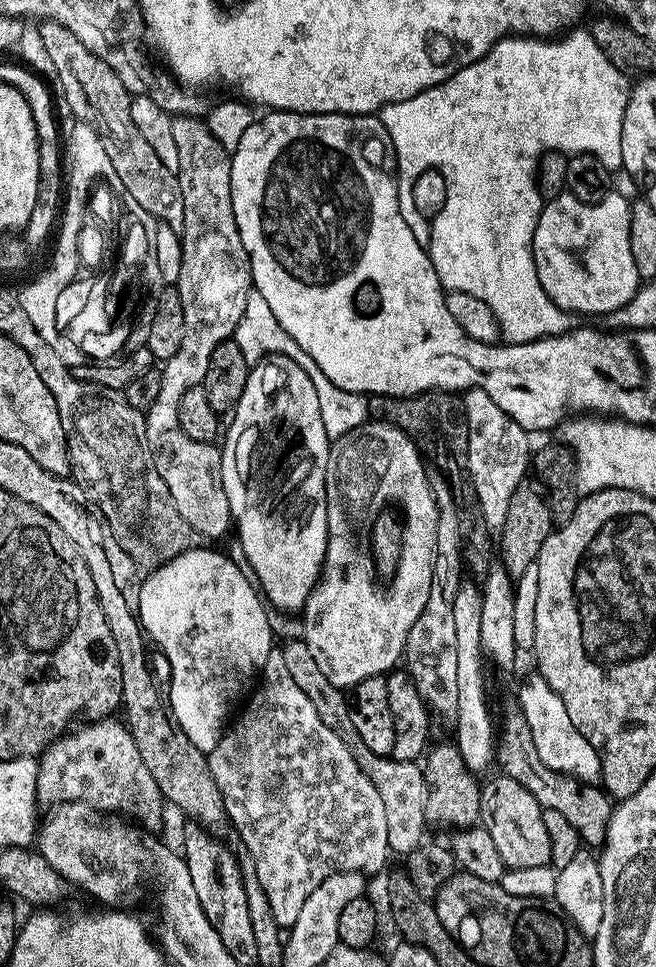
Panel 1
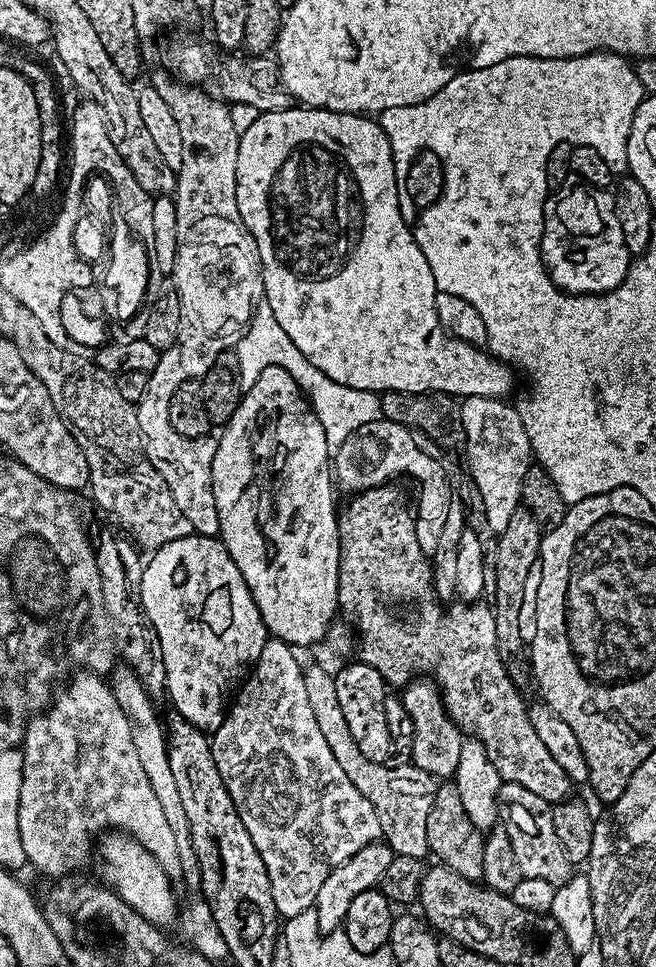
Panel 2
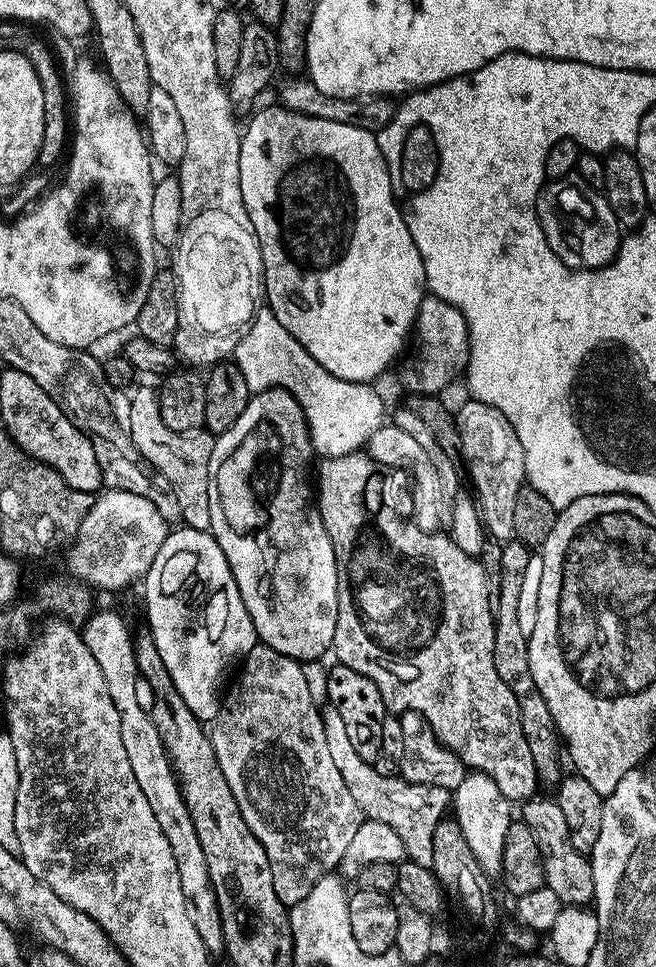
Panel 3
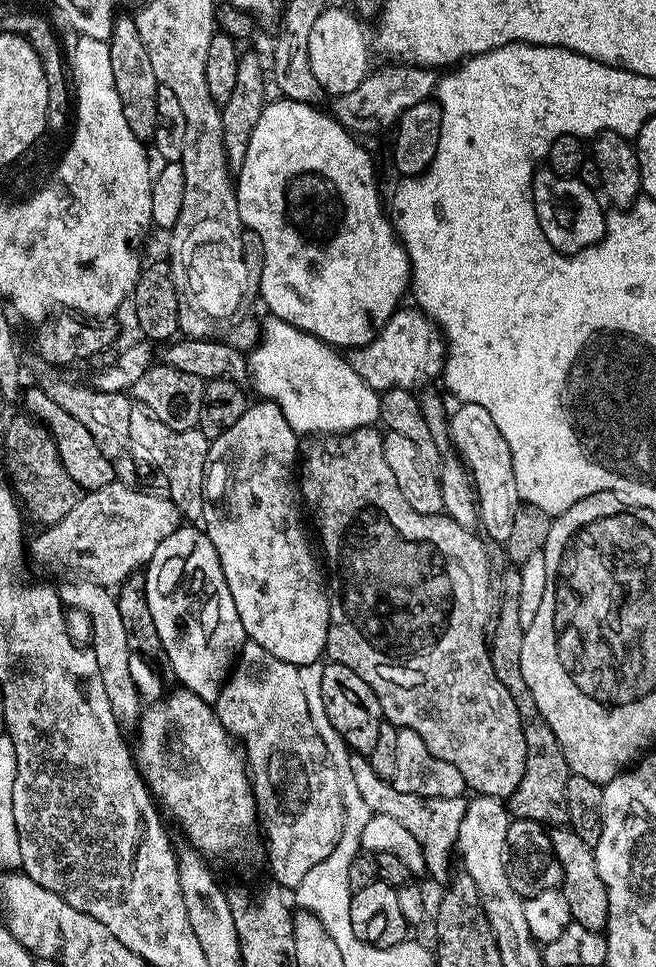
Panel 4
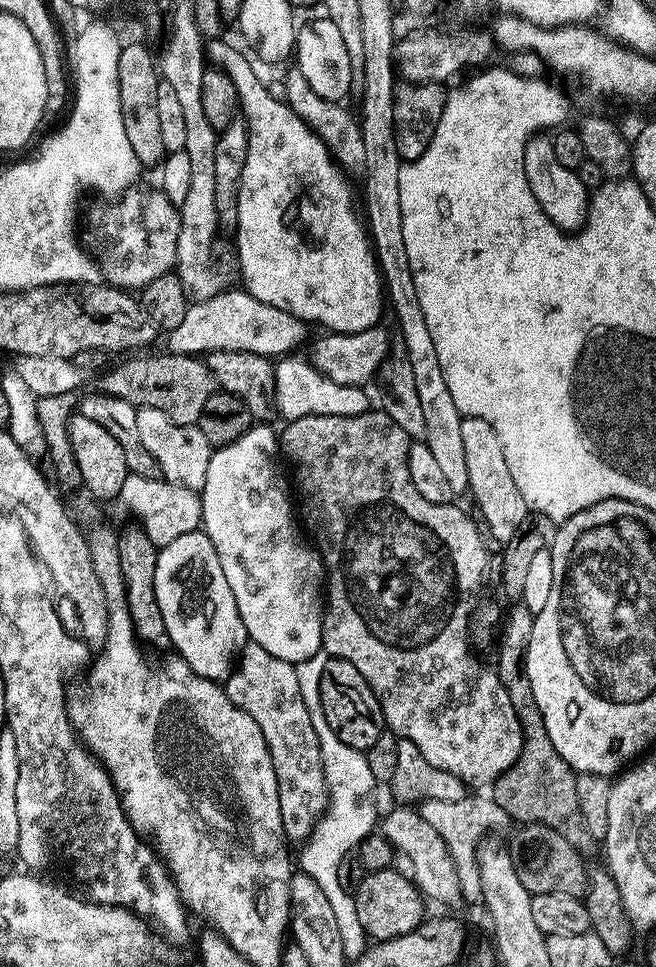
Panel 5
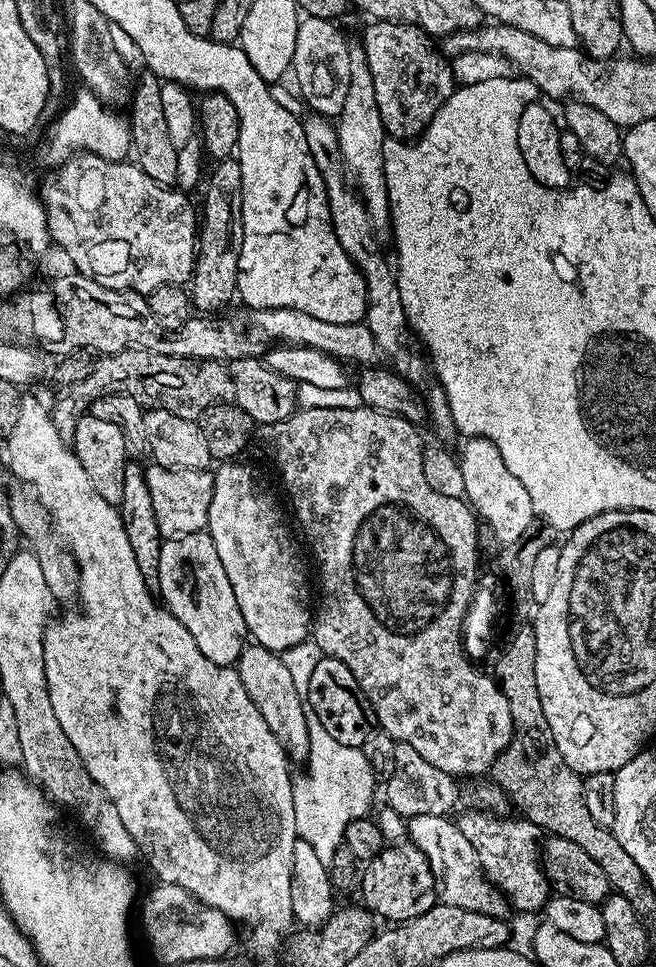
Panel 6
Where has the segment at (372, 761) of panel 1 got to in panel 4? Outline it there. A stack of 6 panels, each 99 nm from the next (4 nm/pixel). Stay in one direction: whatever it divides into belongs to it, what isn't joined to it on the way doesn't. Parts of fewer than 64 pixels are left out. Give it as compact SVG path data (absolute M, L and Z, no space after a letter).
M351 753L348 757L352 781L358 788L358 794L366 801L373 815L387 814L395 818L409 830L423 847L424 865L427 875L440 883L447 885L452 878L450 874L450 854L455 851L458 830L461 829L462 818L468 809L468 800L464 796L458 798L428 798L426 795L404 794L394 787L391 781L378 778L374 768L370 766L363 753Z

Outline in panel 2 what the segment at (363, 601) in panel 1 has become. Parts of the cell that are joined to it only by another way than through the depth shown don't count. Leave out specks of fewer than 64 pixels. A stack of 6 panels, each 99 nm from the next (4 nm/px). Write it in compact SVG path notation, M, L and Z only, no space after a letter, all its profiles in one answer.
M386 419L366 422L342 442L342 446L334 452L334 480L348 491L348 494L365 492L367 488L378 488L381 484L395 481L395 476L413 476L420 483L420 501L414 504L414 515L416 518L416 533L422 550L434 554L440 548L442 534L446 530L446 514L450 514L450 502L454 499L454 489L448 484L448 476L440 465L440 462L433 460L429 455L415 445L411 431L403 424L395 424Z

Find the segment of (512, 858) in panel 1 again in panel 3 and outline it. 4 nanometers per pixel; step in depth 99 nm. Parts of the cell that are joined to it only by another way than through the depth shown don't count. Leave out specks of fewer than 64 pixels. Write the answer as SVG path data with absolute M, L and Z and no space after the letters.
M529 798L523 801L524 816L522 822L530 826L538 844L540 856L544 860L544 882L554 894L558 894L561 905L588 906L593 903L594 874L592 861L585 853L574 850L570 842L570 834L566 830L566 818L562 815L562 806L556 804L555 799L540 800Z

